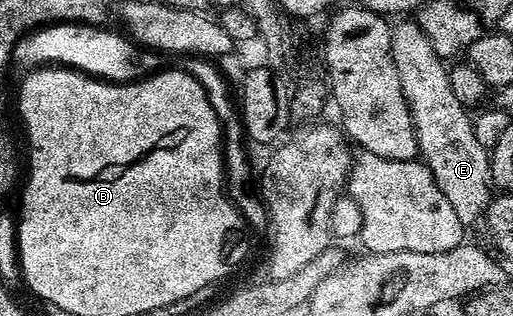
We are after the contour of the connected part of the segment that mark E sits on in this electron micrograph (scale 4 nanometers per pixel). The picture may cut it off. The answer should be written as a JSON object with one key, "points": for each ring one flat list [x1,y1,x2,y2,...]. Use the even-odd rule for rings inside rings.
{"points":[[400,19,392,25,392,54,394,68,398,71,398,83,402,85,402,95,408,104,412,116,414,131,420,148,419,156,434,175,434,183,450,199,450,207,454,207,454,215,466,227,472,227,475,221,481,220,482,214,490,200,490,153,482,143,478,143,478,135,474,135,473,118,469,110,454,95,448,78,449,66,434,51,430,39,422,31,422,27,414,19]]}

